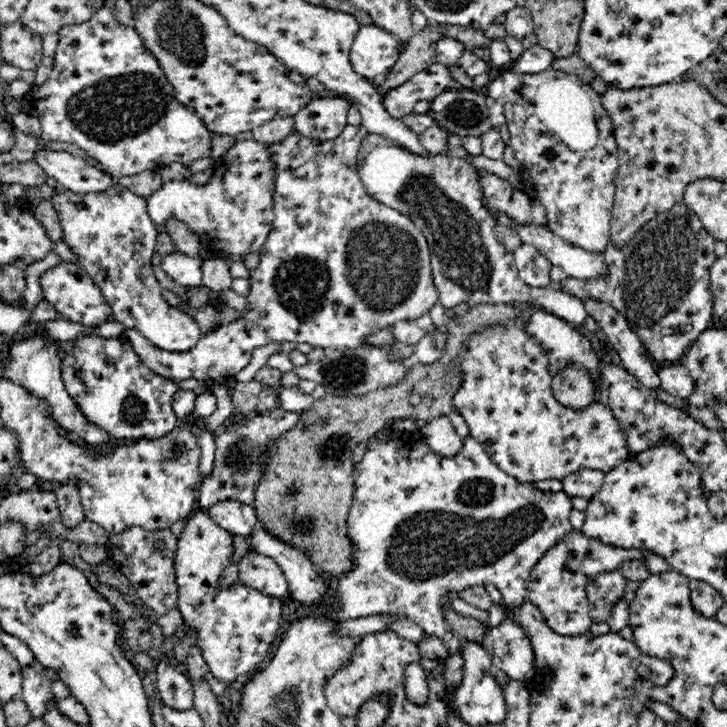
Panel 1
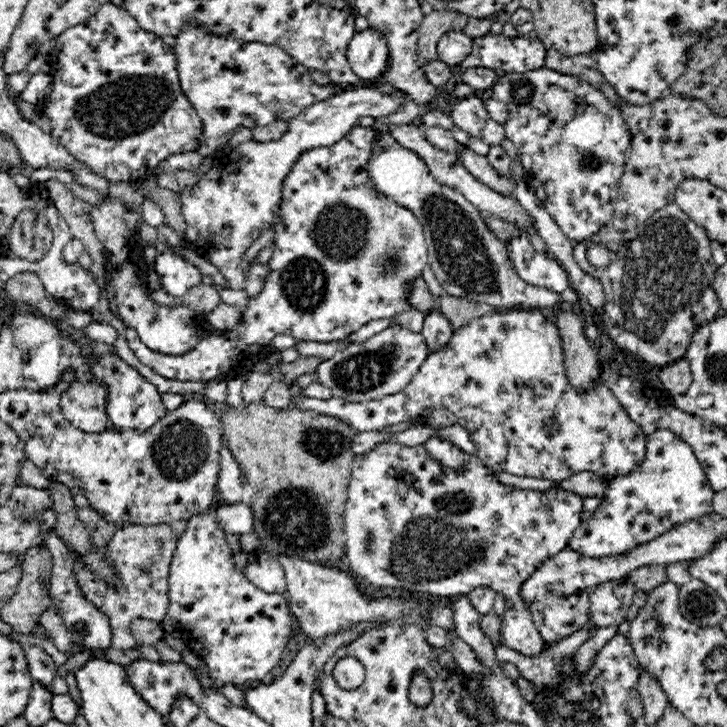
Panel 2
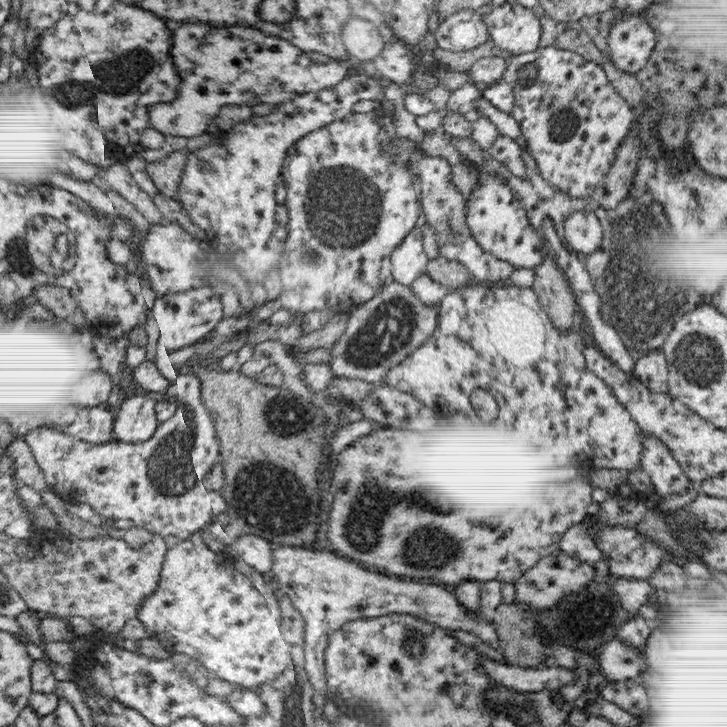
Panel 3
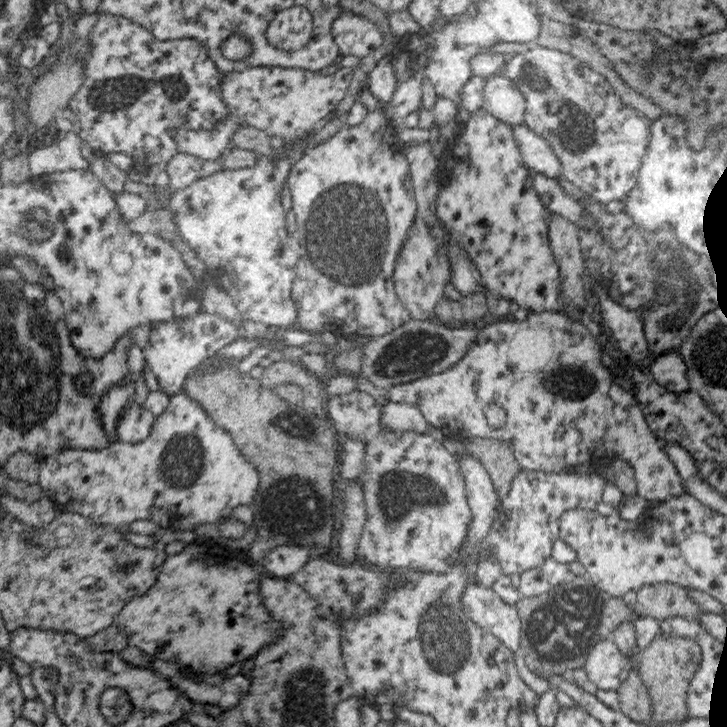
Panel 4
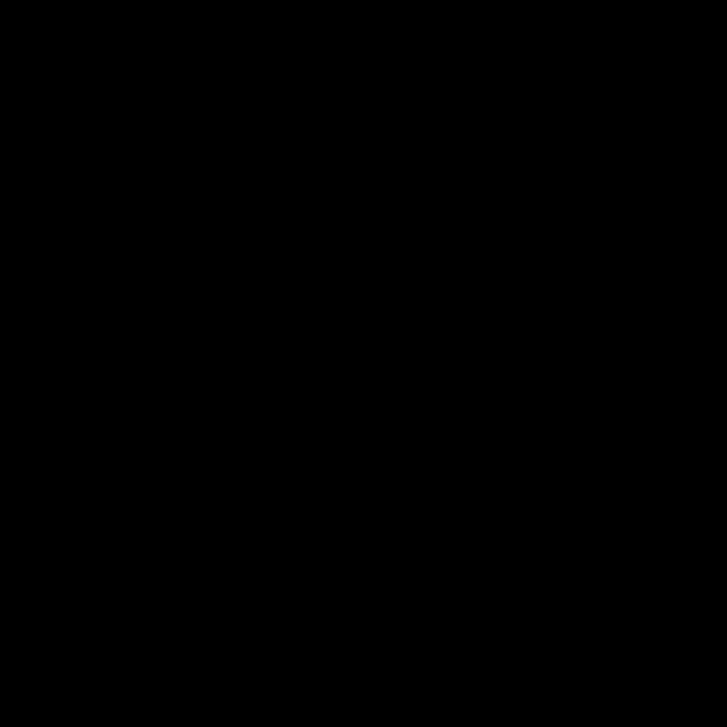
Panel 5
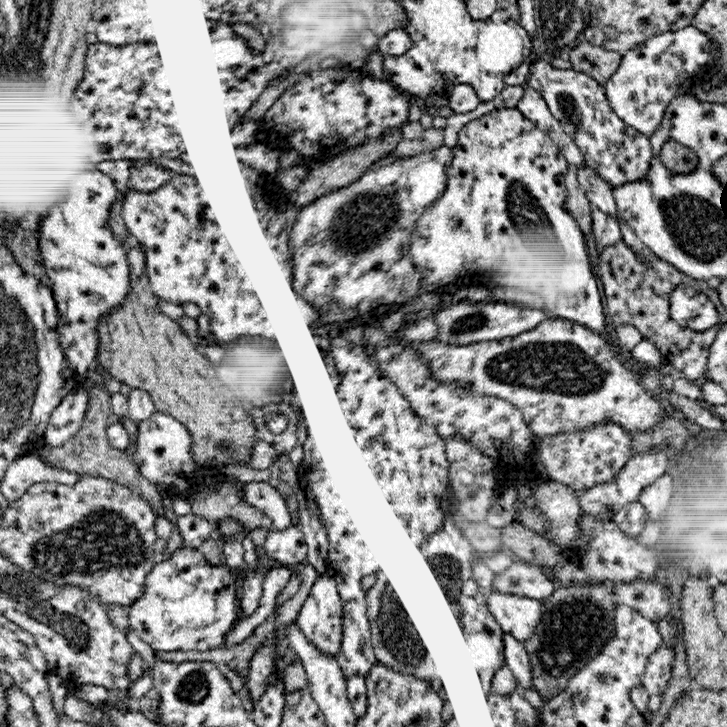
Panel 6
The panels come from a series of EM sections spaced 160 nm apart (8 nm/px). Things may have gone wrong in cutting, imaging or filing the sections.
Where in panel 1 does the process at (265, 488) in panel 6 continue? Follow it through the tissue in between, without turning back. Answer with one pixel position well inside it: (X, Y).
(148, 484)

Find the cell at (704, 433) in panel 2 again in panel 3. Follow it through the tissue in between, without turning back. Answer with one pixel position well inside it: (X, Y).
(703, 450)

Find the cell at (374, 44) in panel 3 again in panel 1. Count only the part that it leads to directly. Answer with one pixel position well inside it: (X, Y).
(374, 52)

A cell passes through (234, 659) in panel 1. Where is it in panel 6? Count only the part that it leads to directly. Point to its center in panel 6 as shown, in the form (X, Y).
(188, 605)

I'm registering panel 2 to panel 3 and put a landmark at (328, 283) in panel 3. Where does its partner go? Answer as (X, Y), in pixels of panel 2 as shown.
(329, 308)

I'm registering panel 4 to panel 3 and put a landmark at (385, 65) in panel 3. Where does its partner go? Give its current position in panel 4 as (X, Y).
(378, 64)

